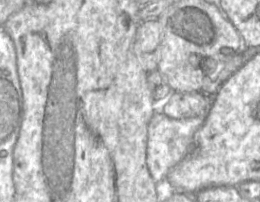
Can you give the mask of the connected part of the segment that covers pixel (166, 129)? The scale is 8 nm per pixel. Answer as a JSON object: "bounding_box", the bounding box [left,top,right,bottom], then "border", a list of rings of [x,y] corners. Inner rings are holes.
{"bounding_box":[146,105,207,183],"border":[[[158,105],[158,109],[154,112],[153,116],[151,117],[149,123],[148,123],[148,127],[147,127],[147,147],[146,147],[146,164],[147,164],[147,168],[150,172],[150,175],[152,177],[152,179],[156,182],[156,183],[160,183],[160,182],[166,182],[166,178],[167,175],[169,173],[169,171],[176,165],[178,164],[181,160],[184,159],[184,157],[189,153],[189,151],[192,148],[193,145],[193,141],[194,141],[194,135],[196,133],[196,131],[201,127],[201,125],[203,124],[205,117],[207,115],[207,113],[195,116],[195,117],[191,117],[191,118],[183,118],[183,119],[173,119],[173,118],[169,118],[168,116],[166,116],[160,109],[159,109]]]}

